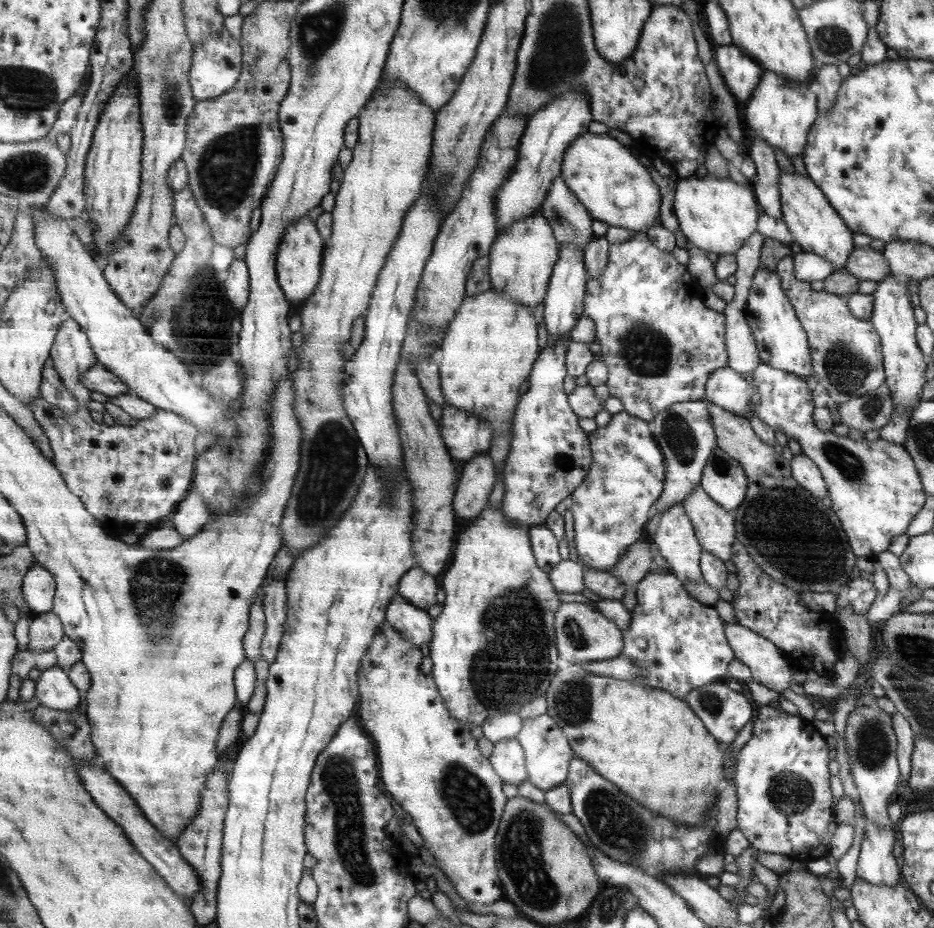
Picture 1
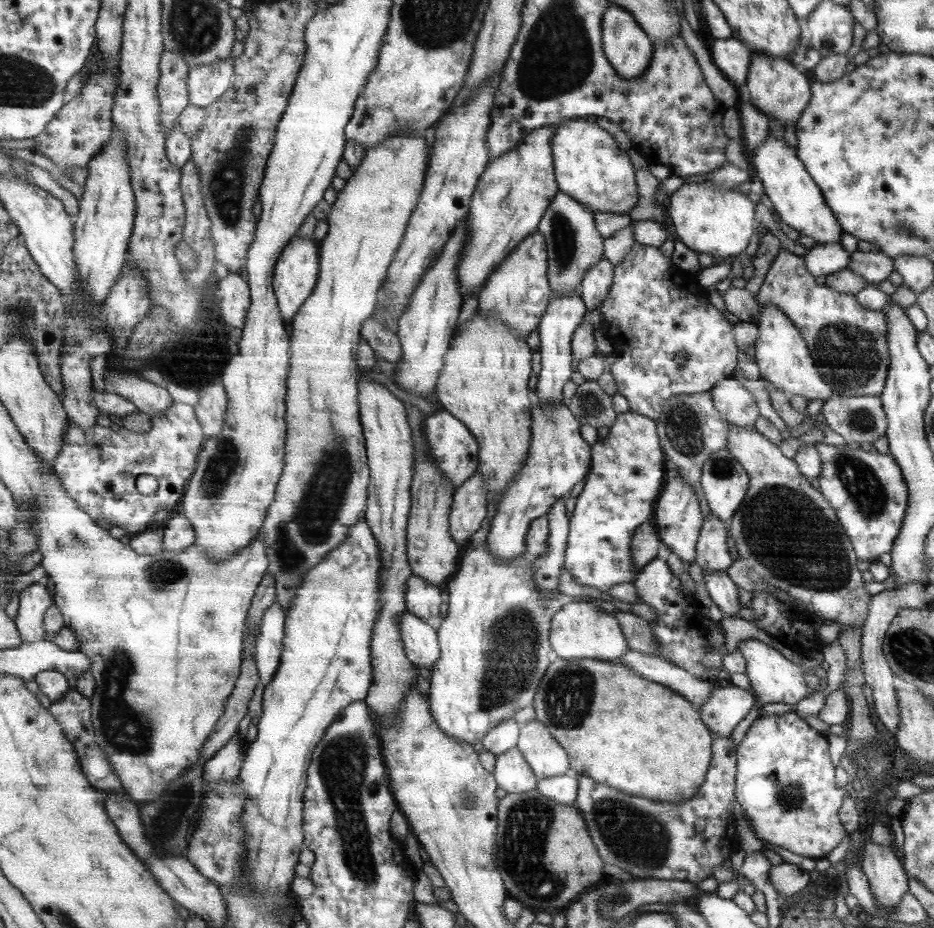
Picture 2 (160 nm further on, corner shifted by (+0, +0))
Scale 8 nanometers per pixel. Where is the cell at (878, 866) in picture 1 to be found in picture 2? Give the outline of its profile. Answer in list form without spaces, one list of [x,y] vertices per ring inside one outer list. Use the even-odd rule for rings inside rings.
[[[865,843],[860,869],[868,879],[876,908],[894,910],[907,892],[907,878],[897,856],[889,847]]]

